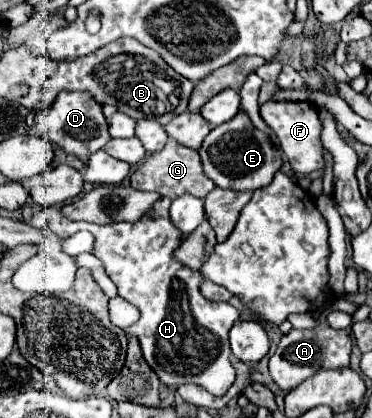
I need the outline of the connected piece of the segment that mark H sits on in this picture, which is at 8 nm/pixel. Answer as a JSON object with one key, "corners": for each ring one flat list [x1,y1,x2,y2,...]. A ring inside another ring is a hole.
{"corners":[[162,197,152,207,152,217,142,217,136,223,108,223,108,225,96,225,96,223,74,223,66,219,58,207,44,207,28,221,36,229,46,229,58,237,70,237,74,231,86,229,94,235,94,255,104,263,108,277,116,283,118,295,130,301,140,309,140,319,132,327,126,329,128,335,136,335,144,353,144,359,148,365,156,371,160,381,164,385,184,385,184,383,198,383,204,389,208,389,212,395,222,397,224,391,228,391,234,383,234,367,230,363,230,343,228,343,228,331,238,319,238,311,230,303,212,303,204,299,200,293,200,285,204,281,200,271,192,271,186,265,180,265,180,261,174,259,174,249,182,243,182,233,176,229,168,215,170,199]]}

